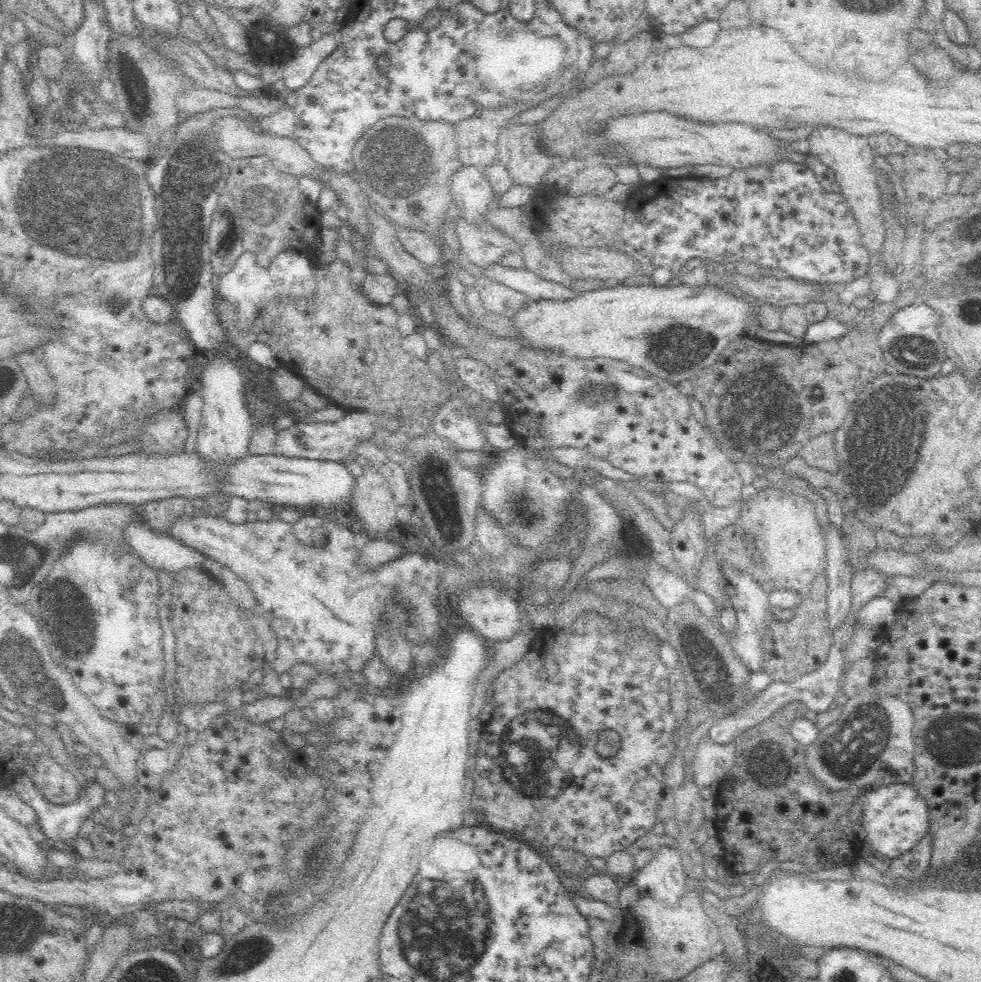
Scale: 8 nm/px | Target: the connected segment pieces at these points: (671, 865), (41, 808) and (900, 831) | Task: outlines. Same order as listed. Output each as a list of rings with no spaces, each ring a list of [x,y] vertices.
[[[650,862],[640,865],[635,877],[635,884],[642,894],[660,898],[664,904],[676,904],[678,896],[684,892],[686,874],[680,862]]]
[[[26,771],[18,775],[13,780],[13,789],[20,795],[24,803],[30,805],[38,816],[38,824],[35,832],[41,838],[44,845],[57,846],[59,848],[66,848],[76,838],[80,826],[85,820],[91,818],[91,815],[102,809],[105,806],[104,794],[110,782],[101,784],[98,781],[88,783],[83,791],[75,798],[74,802],[64,805],[54,805],[45,800],[45,795],[41,789],[35,785],[31,775]]]
[[[894,783],[862,794],[864,798],[858,804],[858,826],[864,828],[866,840],[874,850],[882,852],[890,859],[902,856],[914,848],[929,831],[929,807],[927,800],[916,790],[915,785]]]

